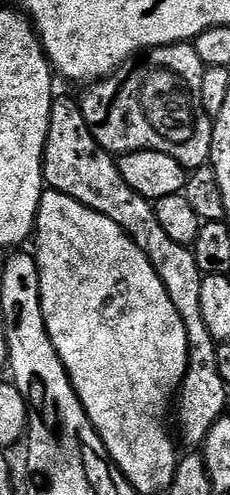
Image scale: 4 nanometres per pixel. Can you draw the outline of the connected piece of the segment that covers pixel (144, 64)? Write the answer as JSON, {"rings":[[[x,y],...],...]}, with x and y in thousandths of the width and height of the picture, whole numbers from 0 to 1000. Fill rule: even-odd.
{"rings":[[[822,85],[661,95],[583,131],[565,145],[530,139],[378,174],[361,182],[374,186],[348,192],[365,244],[383,244],[383,261],[400,261],[400,277],[417,277],[430,297],[483,309],[691,305],[730,309],[730,317],[765,317],[765,325],[783,325],[783,333],[813,341],[900,335],[930,295],[930,251],[922,234],[870,204],[870,164],[896,135],[870,123],[852,99]]]}

